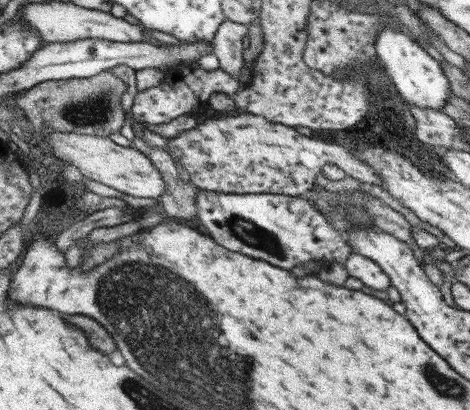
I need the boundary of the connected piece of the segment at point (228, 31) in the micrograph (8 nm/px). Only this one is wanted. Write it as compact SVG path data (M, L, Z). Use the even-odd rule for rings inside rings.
M225 20L219 24L213 38L210 40L213 44L213 56L219 60L218 68L221 68L225 74L231 74L231 78L239 80L239 72L243 66L241 58L241 44L243 36L247 35L248 30L243 24L236 24Z

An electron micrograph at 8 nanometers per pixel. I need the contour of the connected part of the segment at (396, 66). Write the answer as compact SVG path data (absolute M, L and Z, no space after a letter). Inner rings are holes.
M384 29L377 34L373 45L375 45L375 54L389 77L389 82L393 84L395 92L403 102L413 104L417 108L429 108L429 110L442 112L441 108L447 104L452 94L450 83L441 70L441 66L427 52L409 36L395 33L390 29Z

